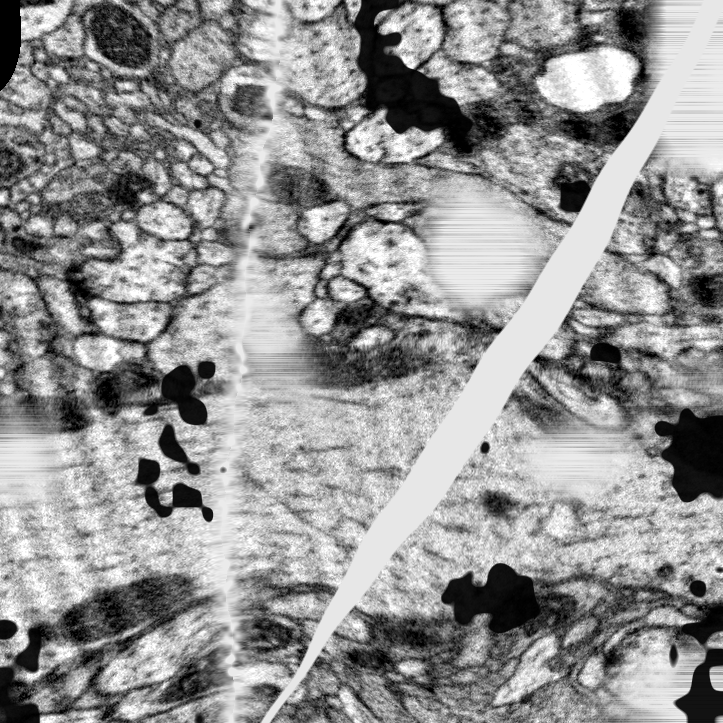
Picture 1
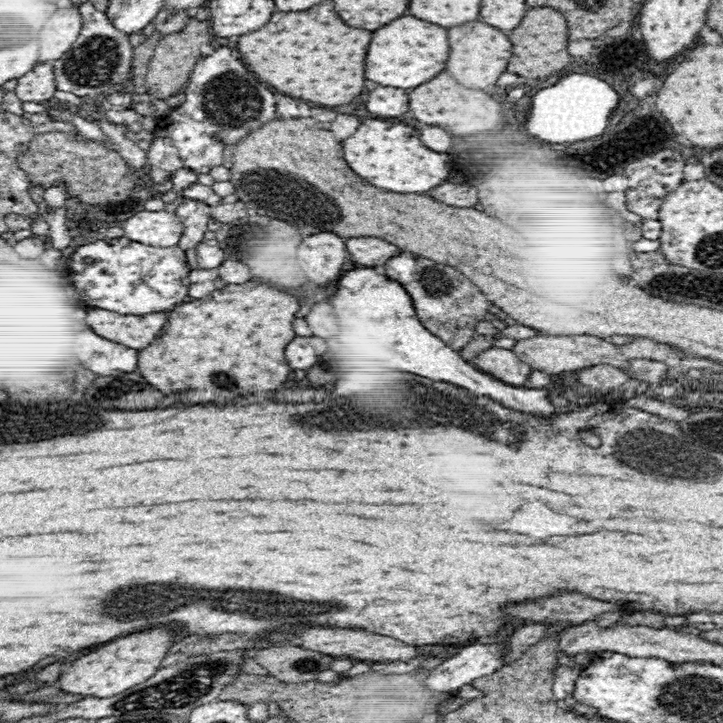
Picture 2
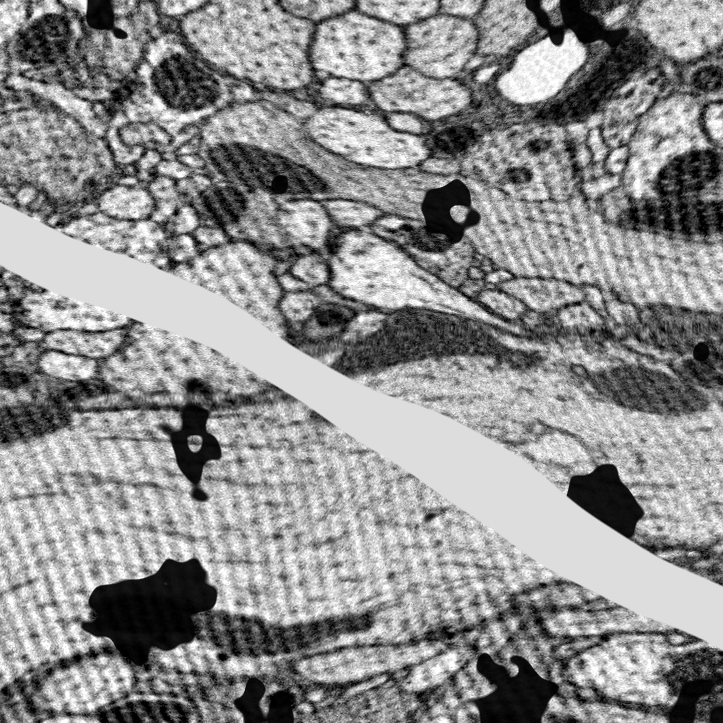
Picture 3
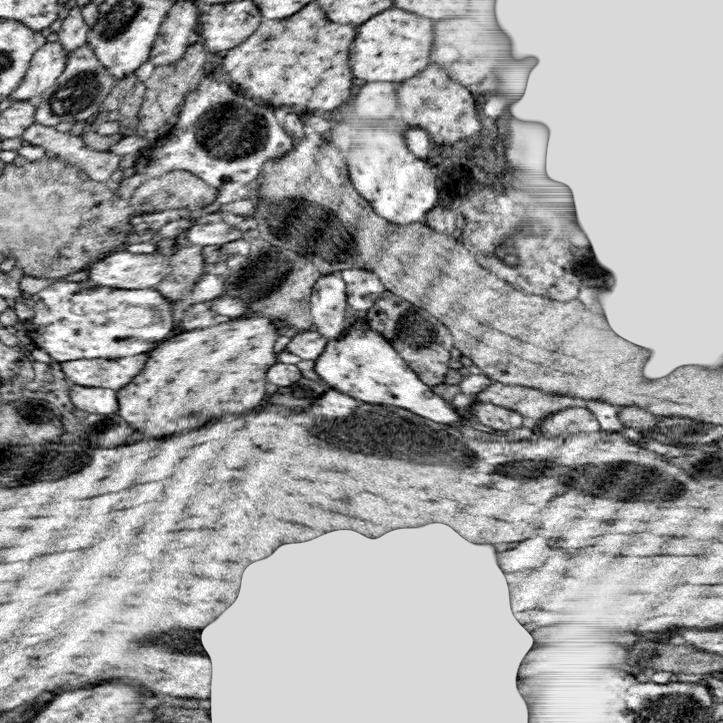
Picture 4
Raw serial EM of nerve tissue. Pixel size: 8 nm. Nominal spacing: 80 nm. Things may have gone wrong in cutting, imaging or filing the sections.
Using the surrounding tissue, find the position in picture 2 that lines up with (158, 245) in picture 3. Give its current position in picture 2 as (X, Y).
(178, 276)

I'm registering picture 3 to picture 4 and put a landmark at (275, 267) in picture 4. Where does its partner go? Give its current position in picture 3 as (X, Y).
(234, 199)

